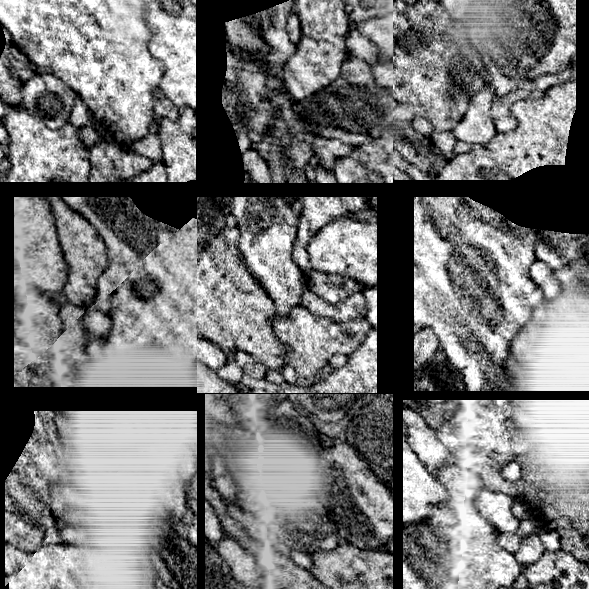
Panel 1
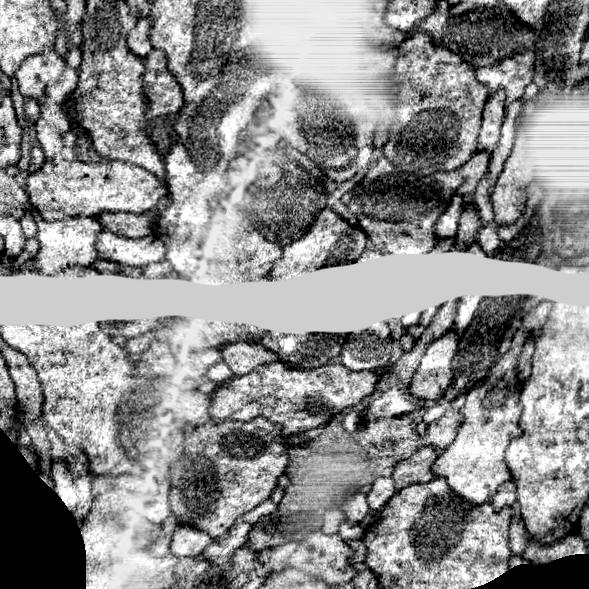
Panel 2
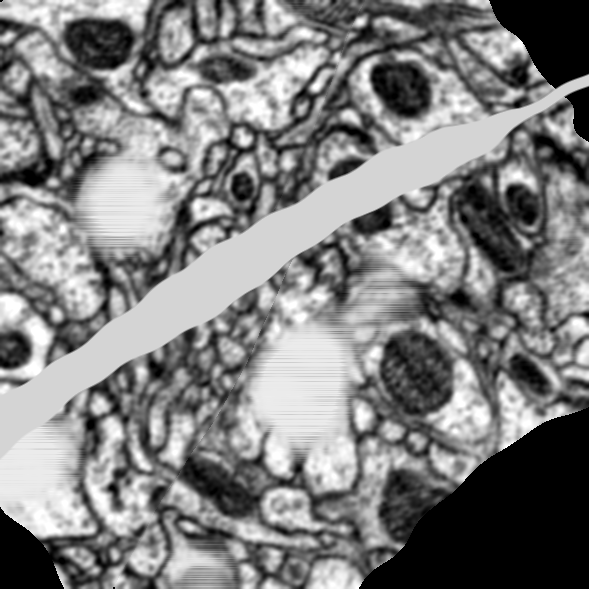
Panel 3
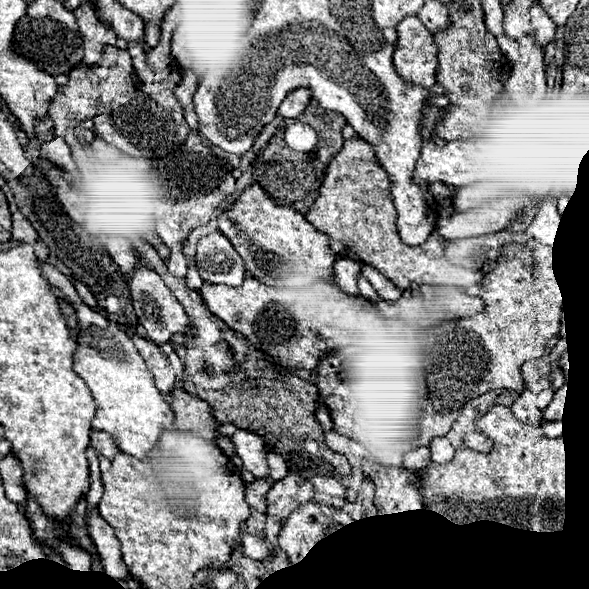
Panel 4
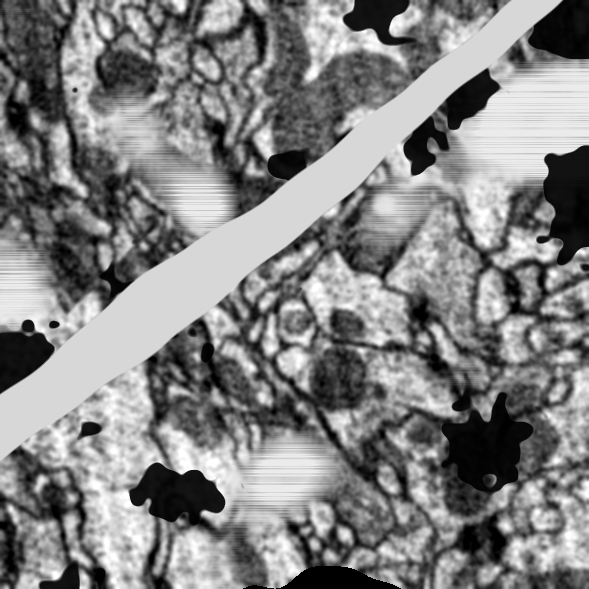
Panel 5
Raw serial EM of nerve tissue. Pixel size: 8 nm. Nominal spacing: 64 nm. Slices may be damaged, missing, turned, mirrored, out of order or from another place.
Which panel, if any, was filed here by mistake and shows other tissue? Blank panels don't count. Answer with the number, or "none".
3

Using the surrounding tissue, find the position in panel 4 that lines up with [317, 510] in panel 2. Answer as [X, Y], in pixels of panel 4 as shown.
[289, 452]

